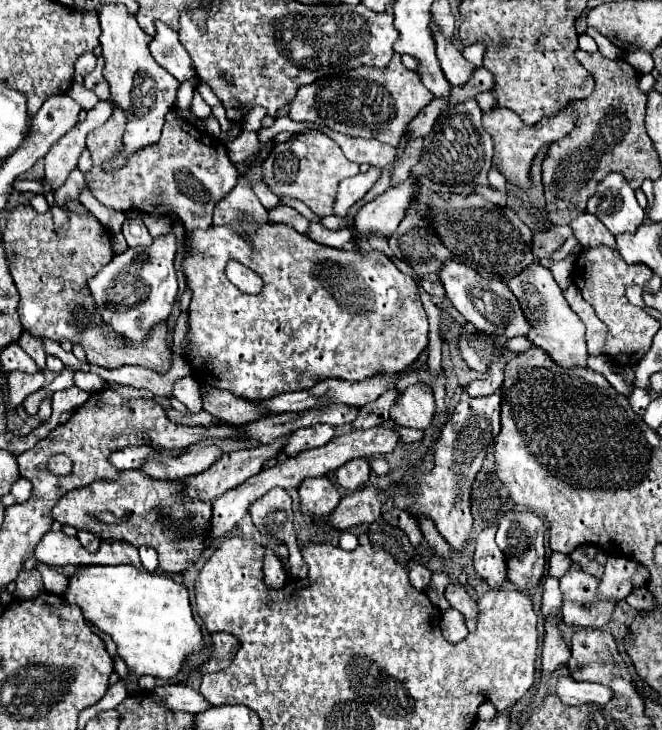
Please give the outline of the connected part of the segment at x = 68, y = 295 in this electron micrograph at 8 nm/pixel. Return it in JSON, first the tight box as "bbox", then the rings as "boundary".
{"bbox":[3,170,173,374],"boundary":[[[73,170],[67,182],[55,190],[57,204],[69,214],[71,226],[67,236],[59,238],[53,230],[51,212],[37,214],[31,206],[19,206],[13,212],[7,212],[7,226],[3,230],[3,246],[7,252],[7,262],[15,286],[21,294],[19,300],[19,316],[25,330],[33,336],[51,338],[57,342],[69,340],[73,344],[81,344],[87,352],[87,362],[103,368],[119,368],[125,364],[139,364],[155,370],[157,374],[165,374],[173,362],[173,354],[165,344],[167,324],[157,324],[153,328],[153,336],[145,344],[121,344],[119,336],[95,316],[93,296],[89,296],[85,282],[89,276],[95,276],[107,262],[111,262],[111,234],[107,228],[99,224],[95,216],[81,216],[69,212],[65,208],[65,200],[77,198],[79,192],[87,188],[85,176],[81,170]]]}

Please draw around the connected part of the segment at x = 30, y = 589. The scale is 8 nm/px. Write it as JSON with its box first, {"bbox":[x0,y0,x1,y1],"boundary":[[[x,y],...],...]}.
{"bbox":[15,568,43,598],"boundary":[[[21,568],[15,582],[17,582],[17,590],[15,590],[17,598],[33,598],[43,588],[43,580],[41,580],[41,572],[39,570]]]}

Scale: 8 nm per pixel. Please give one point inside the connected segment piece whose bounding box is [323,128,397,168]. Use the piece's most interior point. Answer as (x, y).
(358, 150)

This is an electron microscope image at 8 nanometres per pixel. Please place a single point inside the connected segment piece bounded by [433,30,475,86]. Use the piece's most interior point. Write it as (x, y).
(457, 70)

